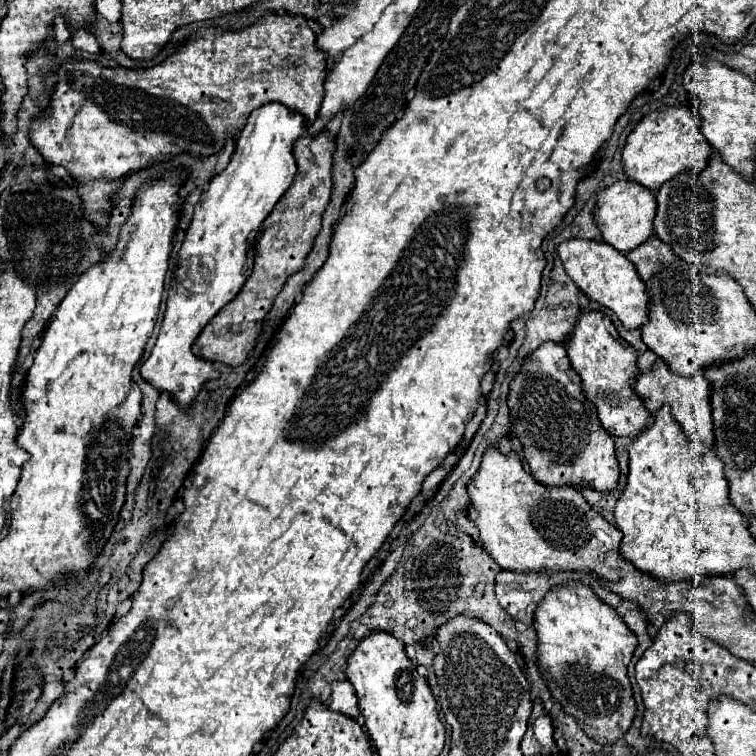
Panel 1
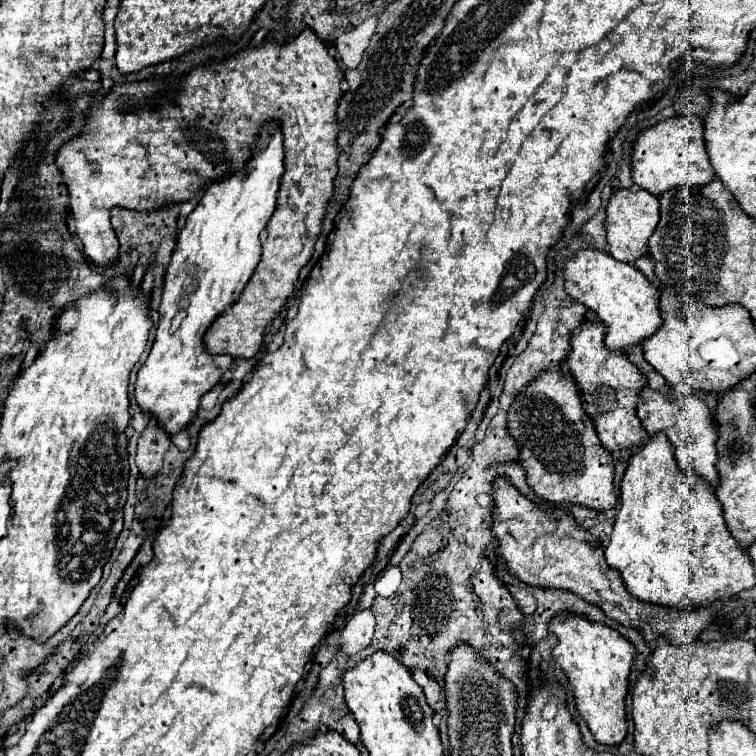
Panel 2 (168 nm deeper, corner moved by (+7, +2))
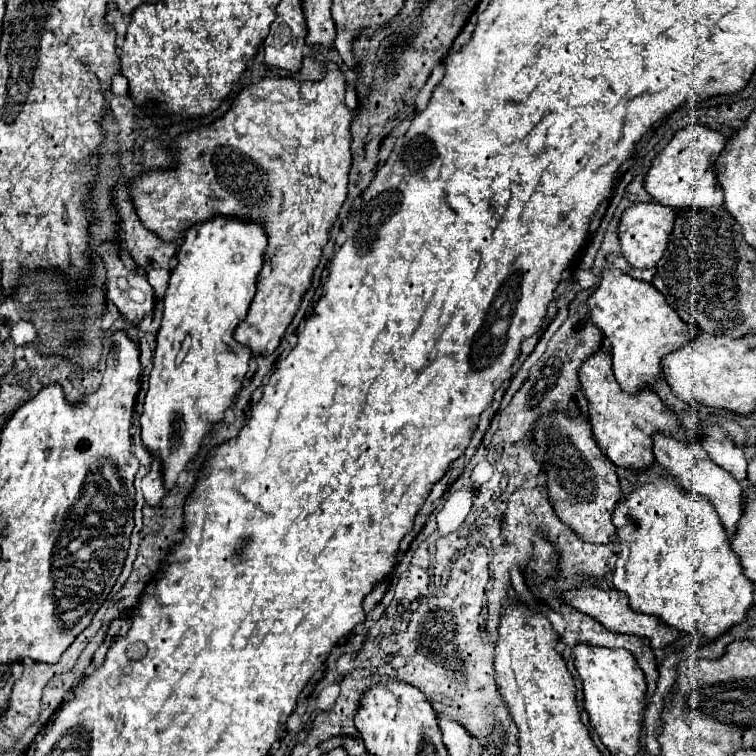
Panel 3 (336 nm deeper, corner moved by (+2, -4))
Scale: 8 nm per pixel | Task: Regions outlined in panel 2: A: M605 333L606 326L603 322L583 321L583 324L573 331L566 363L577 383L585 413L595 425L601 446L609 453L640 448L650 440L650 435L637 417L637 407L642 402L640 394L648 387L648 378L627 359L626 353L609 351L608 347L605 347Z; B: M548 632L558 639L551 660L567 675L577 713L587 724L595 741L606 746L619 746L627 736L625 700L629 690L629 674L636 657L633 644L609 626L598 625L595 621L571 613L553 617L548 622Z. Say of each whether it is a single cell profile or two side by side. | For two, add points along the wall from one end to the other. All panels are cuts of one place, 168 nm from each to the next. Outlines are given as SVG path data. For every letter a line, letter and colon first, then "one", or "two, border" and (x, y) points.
A: one
B: one

